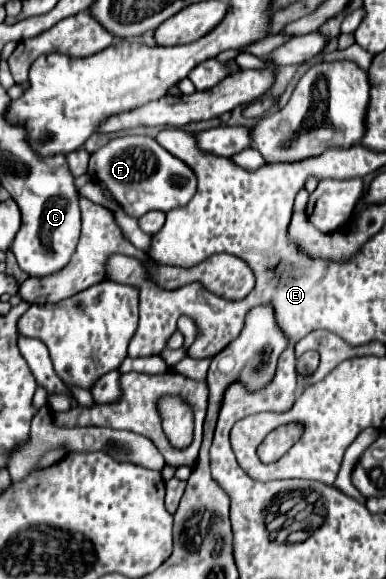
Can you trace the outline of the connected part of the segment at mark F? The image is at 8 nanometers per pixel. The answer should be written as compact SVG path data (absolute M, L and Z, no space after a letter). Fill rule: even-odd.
M125 135L111 139L105 147L95 151L89 161L89 175L99 181L111 197L131 217L141 217L147 211L171 211L185 205L195 193L195 175L183 161L163 151L161 145L145 135Z

